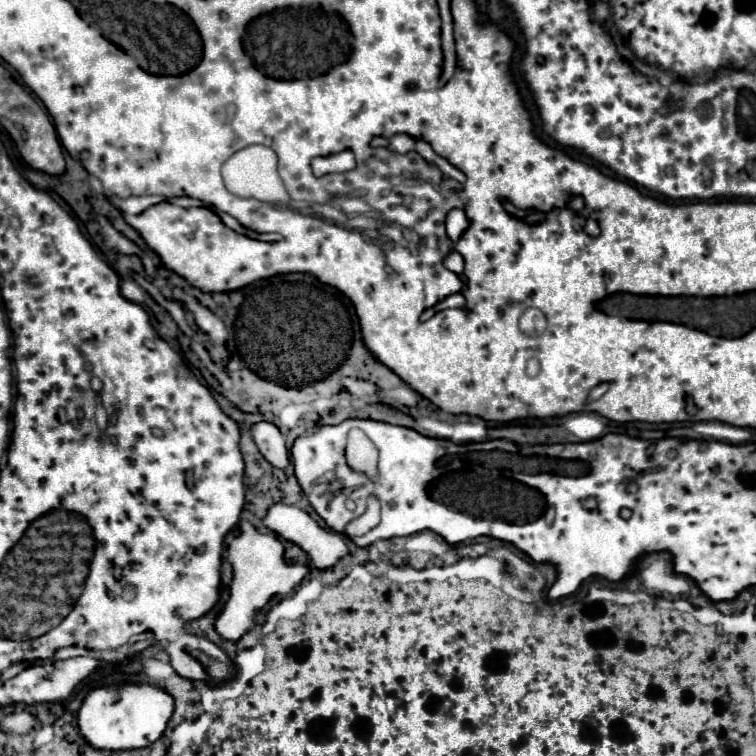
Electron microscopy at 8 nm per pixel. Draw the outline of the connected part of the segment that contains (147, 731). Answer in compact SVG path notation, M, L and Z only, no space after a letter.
M120 684L120 686L100 686L92 688L80 710L78 728L80 734L94 746L102 750L132 750L144 748L156 742L172 716L174 700L172 696L152 684Z

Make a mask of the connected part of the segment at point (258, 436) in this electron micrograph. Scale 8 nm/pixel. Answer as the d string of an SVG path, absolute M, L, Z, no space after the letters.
M258 422L252 428L253 438L257 447L263 450L264 458L274 467L284 469L290 464L290 458L286 454L286 442L280 430L270 422Z

